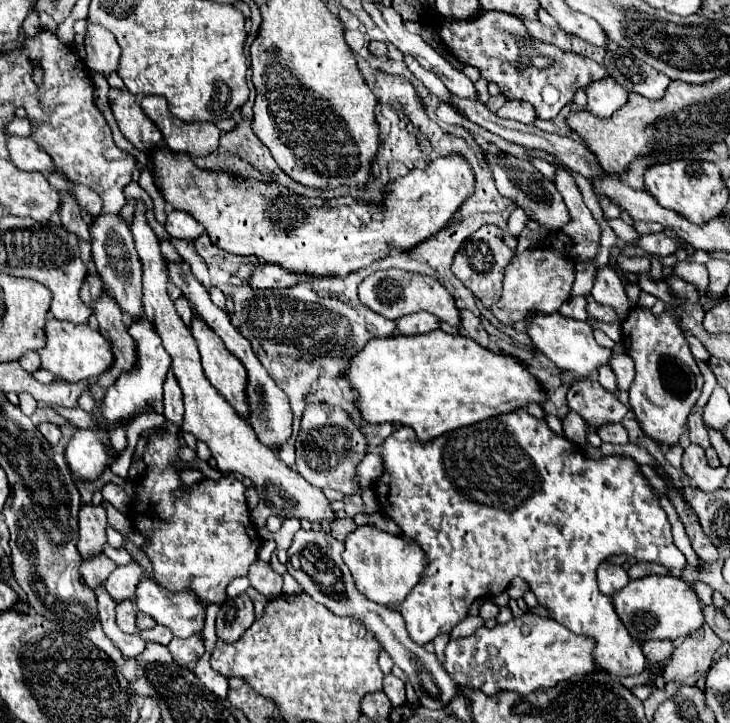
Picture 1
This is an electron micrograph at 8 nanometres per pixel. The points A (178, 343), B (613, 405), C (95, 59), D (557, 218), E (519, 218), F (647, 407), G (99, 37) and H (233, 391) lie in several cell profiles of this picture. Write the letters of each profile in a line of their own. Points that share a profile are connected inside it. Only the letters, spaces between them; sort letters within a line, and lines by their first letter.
A
B
C G
D
E
F
H

